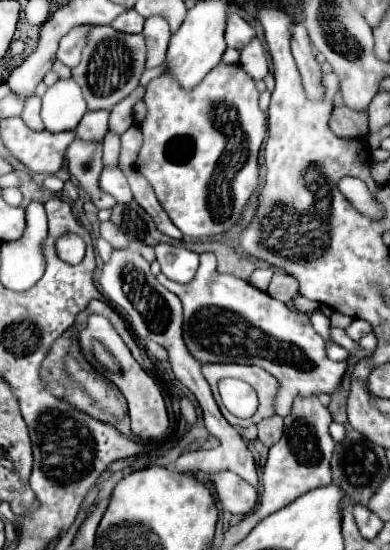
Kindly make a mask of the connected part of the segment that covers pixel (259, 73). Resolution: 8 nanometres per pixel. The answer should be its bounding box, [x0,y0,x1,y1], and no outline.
[241,40,269,80]

